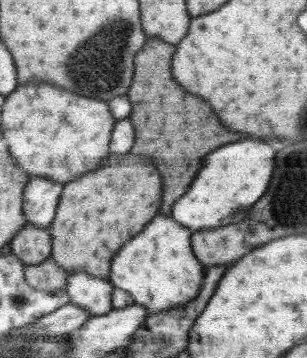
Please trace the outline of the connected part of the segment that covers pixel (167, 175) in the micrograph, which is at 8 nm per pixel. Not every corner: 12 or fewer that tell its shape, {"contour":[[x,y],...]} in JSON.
{"contour":[[176,47],[136,54],[131,154],[163,183],[161,215],[189,189],[225,129],[171,73]]}

